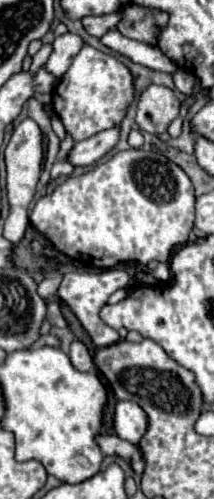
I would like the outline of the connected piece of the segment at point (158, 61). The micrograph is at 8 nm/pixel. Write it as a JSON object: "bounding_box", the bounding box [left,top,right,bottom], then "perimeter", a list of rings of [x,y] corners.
{"bounding_box":[100,30,178,74],"perimeter":[[[108,30],[100,42],[104,46],[108,46],[110,50],[122,54],[122,56],[128,56],[130,60],[150,68],[150,70],[158,70],[158,72],[168,72],[172,74],[174,70],[178,70],[176,64],[172,64],[172,60],[168,60],[168,56],[164,56],[160,52],[160,48],[156,46],[148,46],[144,42],[136,42],[136,40],[130,40],[126,36],[122,36],[118,30]]]}

